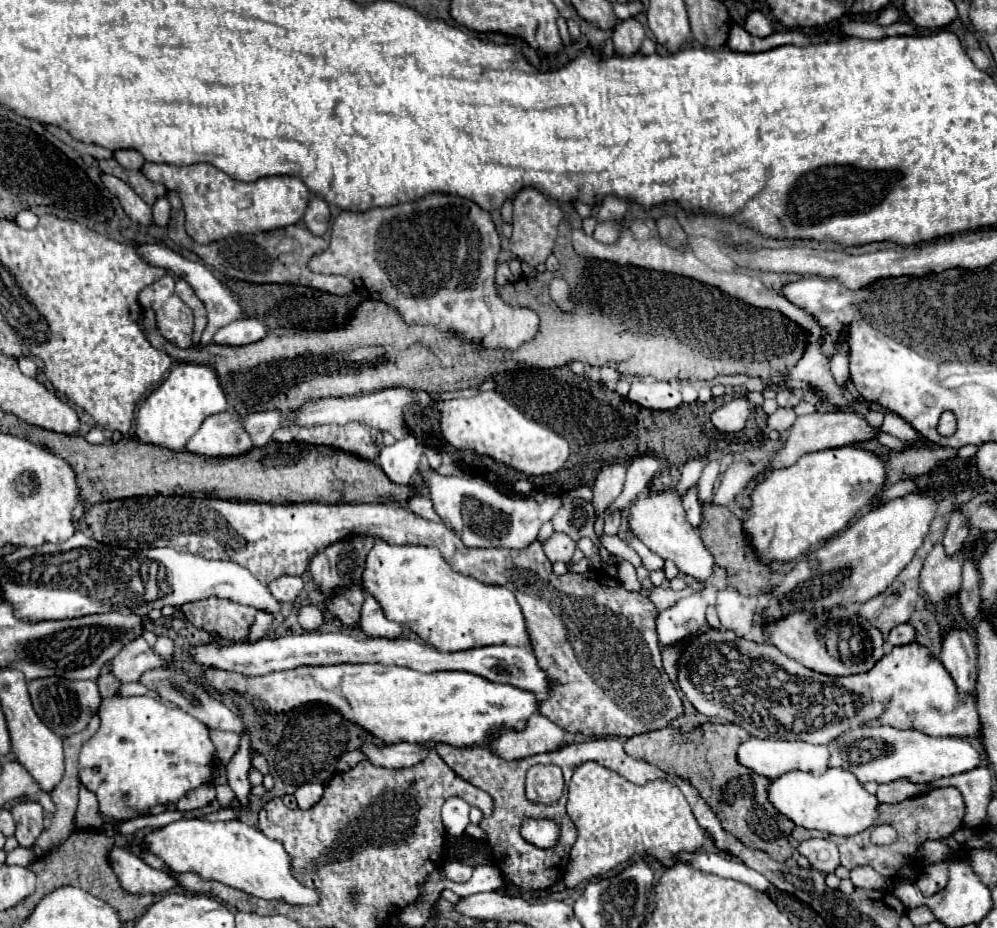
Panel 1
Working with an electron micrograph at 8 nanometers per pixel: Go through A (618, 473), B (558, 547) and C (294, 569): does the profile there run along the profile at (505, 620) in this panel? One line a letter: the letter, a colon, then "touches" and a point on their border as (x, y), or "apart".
A: apart
B: apart
C: touches (466, 575)

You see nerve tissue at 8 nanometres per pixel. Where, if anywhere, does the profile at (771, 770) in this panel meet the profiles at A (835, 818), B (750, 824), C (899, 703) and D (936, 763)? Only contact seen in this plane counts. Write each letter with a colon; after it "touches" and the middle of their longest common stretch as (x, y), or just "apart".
A: touches (802, 771)
B: touches (749, 767)
C: touches (790, 740)
D: touches (829, 756)

